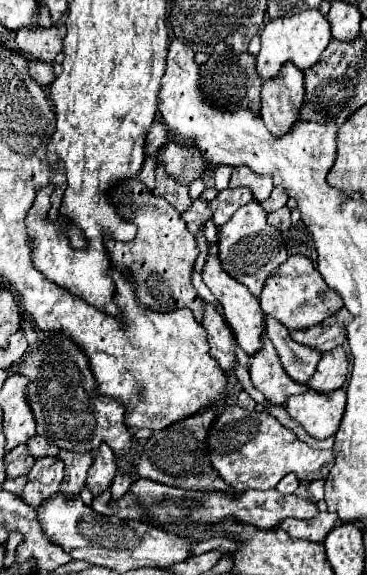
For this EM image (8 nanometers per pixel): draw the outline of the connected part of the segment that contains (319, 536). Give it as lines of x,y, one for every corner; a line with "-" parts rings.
323,511
319,513
317,517
313,519
285,519
281,525
277,525
279,529
287,531
291,537
295,539
307,539
307,541
317,541
317,543
323,543
325,535
337,527
339,521
337,521
337,513
329,513
329,511

